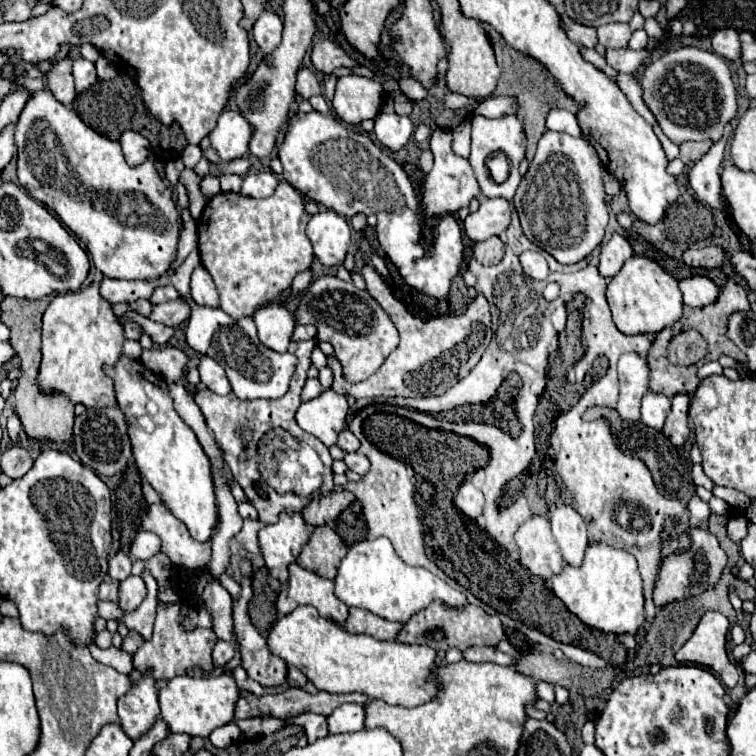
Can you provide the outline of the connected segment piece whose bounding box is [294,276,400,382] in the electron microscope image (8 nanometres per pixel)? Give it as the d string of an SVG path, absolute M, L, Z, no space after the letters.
M336 276L314 280L310 288L300 294L300 304L294 316L300 324L314 324L320 340L328 340L334 346L334 354L342 364L342 376L348 382L362 382L372 376L400 342L396 324L380 304L368 292L358 290L354 284L342 282Z

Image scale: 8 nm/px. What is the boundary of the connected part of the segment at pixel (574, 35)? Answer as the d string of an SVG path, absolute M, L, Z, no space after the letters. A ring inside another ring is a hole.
M560 14L560 20L562 20L562 28L566 30L566 34L570 36L572 42L576 44L582 44L582 46L596 46L598 40L596 40L596 30L594 28L588 28L588 26L582 26L574 20L570 20L566 14Z

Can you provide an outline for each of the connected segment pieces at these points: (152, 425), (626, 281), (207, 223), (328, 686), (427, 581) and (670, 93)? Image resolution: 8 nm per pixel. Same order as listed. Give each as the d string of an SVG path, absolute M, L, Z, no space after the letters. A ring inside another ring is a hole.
M122 354L114 366L104 366L104 374L114 382L118 408L124 412L128 422L132 454L140 474L156 492L160 492L162 502L186 524L192 538L200 542L208 540L218 522L210 460L192 428L176 414L168 384L140 360L132 360L126 354Z
M632 256L624 262L622 270L608 284L606 298L612 318L624 334L656 334L660 328L674 324L682 316L682 294L678 290L678 280L658 262L644 256Z
M284 180L268 198L222 192L206 204L198 220L198 250L202 266L216 282L224 312L232 318L254 316L258 306L276 300L296 274L312 266L314 252L304 232L308 220L302 194Z
M298 606L290 614L278 616L268 630L266 644L274 656L302 670L318 690L362 692L368 698L380 698L400 706L418 706L436 694L436 684L430 682L436 650L418 644L400 644L396 640L380 642L364 634L348 634L336 622L322 618L314 606Z
M388 538L362 540L354 544L342 560L334 578L336 596L354 608L368 610L384 620L404 624L412 614L426 608L432 600L442 600L448 606L464 606L466 596L460 590L450 588L444 580L428 572L426 568L408 566L392 548Z
M682 46L646 62L640 70L638 84L648 110L654 114L658 126L674 144L692 140L718 142L726 124L736 116L736 88L728 62L718 54L696 46Z

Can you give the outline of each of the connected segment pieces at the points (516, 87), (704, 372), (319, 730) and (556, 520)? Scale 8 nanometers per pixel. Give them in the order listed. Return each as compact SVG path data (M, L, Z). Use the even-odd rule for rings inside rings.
M484 24L484 30L492 42L492 48L496 52L496 60L498 60L498 66L502 70L502 76L500 76L500 82L494 90L492 96L512 96L516 98L518 102L518 118L524 122L524 128L526 128L526 138L528 138L528 148L526 148L526 160L532 162L534 158L534 150L536 150L536 144L540 140L540 136L546 132L546 116L552 108L566 108L570 110L572 114L576 114L584 104L582 102L576 102L572 96L568 96L562 86L558 84L558 80L550 74L550 70L540 64L538 60L532 60L530 56L516 52L514 48L510 48L506 44L506 40L490 26L490 24Z
M718 361L704 363L699 368L697 373L700 380L703 380L703 378L706 378L706 376L714 374L716 375L723 374L723 368L721 367Z
M304 712L304 714L298 714L298 716L288 718L284 722L286 722L286 726L290 726L290 724L302 726L309 743L316 742L316 740L328 736L326 716L320 716L320 714L314 714L314 712Z
M562 504L552 512L550 524L552 534L564 556L564 562L570 566L582 566L584 550L588 548L588 538L586 538L586 524L580 518L580 514L572 506Z

